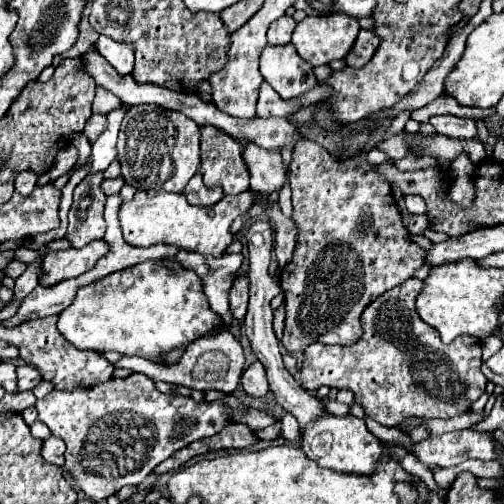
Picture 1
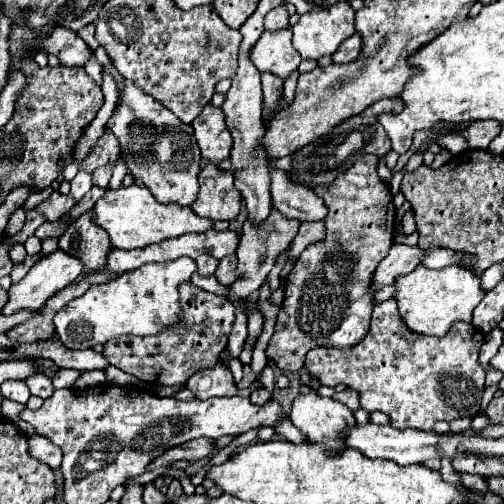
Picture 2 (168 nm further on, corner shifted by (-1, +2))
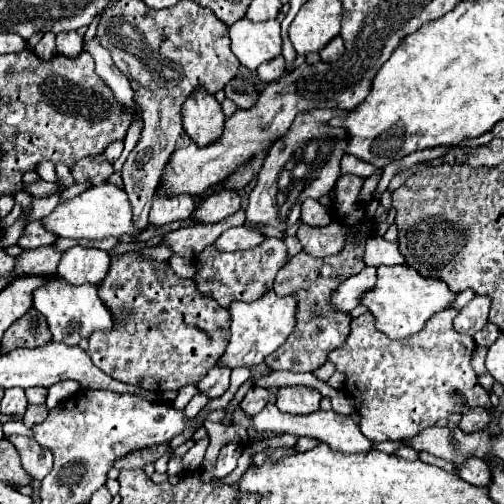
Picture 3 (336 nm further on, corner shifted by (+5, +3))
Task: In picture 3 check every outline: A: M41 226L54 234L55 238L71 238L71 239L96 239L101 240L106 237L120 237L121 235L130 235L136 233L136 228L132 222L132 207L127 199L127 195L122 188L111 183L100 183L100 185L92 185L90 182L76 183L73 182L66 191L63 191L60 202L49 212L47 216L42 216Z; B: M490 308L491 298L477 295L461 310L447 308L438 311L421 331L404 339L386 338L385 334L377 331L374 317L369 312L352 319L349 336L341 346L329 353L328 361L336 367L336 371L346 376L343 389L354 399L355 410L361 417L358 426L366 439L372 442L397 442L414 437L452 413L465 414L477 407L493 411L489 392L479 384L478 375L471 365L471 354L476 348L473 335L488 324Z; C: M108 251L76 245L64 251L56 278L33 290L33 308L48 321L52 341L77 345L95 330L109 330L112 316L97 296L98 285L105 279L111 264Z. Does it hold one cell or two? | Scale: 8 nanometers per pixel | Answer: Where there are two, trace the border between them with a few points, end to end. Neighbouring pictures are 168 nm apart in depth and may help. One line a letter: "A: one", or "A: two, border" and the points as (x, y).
A: two, border (92, 185), (78, 194), (60, 201)
B: two, border (458, 310), (452, 321), (452, 326), (459, 332), (472, 336)
C: two, border (57, 277), (62, 277), (72, 284), (89, 283), (97, 286)

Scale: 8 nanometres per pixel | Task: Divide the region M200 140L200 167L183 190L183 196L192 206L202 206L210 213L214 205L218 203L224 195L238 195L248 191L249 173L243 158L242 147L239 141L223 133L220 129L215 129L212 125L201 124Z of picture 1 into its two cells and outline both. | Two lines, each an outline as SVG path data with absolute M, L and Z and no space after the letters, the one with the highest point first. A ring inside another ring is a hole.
M201 124L200 129L199 171L203 176L205 186L219 185L225 195L238 195L248 191L250 188L249 173L239 141L223 133L222 130L215 129L212 125Z
M200 171L194 174L183 190L183 196L192 206L202 206L210 213L214 205L224 198L223 189L219 185L205 186Z

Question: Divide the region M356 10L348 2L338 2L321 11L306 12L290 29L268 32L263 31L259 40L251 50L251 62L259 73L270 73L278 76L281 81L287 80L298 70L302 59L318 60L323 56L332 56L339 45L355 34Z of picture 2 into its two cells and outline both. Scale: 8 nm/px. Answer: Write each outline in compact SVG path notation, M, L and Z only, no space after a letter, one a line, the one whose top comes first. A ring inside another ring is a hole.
M338 2L321 11L306 12L299 21L290 26L293 47L299 51L302 59L318 60L323 56L332 56L339 45L355 34L356 10L348 2Z
M263 31L251 50L251 62L259 73L270 73L281 81L287 80L301 65L302 57L293 47L292 31Z

